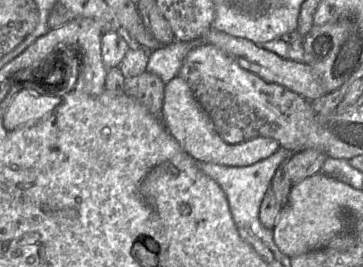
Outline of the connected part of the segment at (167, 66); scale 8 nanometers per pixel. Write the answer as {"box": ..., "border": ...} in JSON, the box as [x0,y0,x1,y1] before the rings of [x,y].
{"box":[146,40,207,84],"border":[[[175,40],[169,45],[160,46],[151,51],[146,72],[159,76],[165,84],[169,83],[179,73],[189,51],[203,43],[207,42],[203,40],[189,42]]]}

